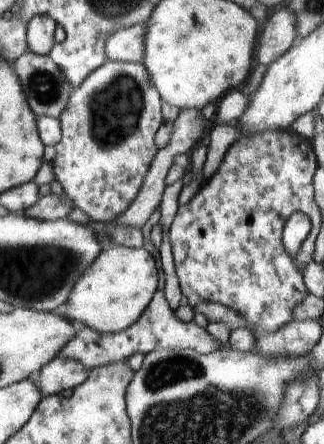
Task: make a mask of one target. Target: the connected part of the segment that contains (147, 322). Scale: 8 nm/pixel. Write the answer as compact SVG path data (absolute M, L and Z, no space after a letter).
M157 288L153 299L141 314L141 317L127 329L115 333L99 333L91 327L78 327L75 337L71 339L59 353L59 357L74 359L81 362L85 369L100 368L103 365L128 361L134 353L151 353L155 349L194 349L199 354L213 353L215 349L221 349L222 345L213 339L207 328L199 327L195 322L183 323L175 316L175 310L167 304L164 291Z

